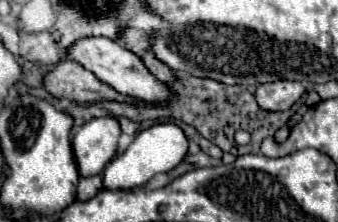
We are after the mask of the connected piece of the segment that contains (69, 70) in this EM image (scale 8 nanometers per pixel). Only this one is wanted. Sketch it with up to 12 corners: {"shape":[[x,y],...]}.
{"shape":[[71,59],[43,75],[53,97],[131,101]]}

